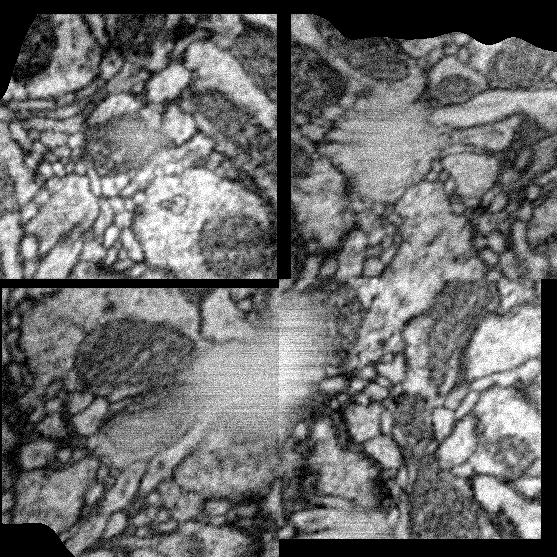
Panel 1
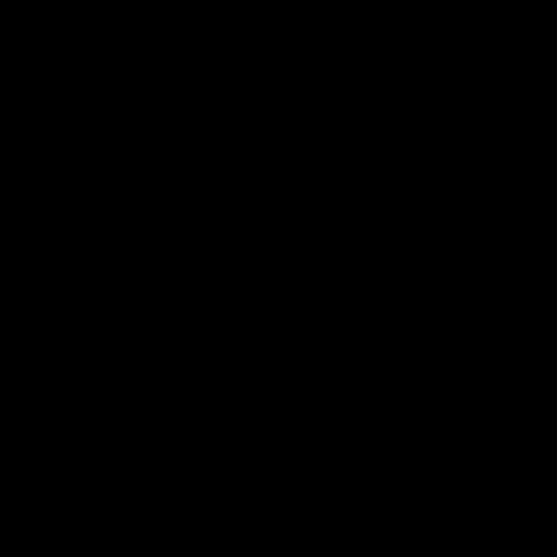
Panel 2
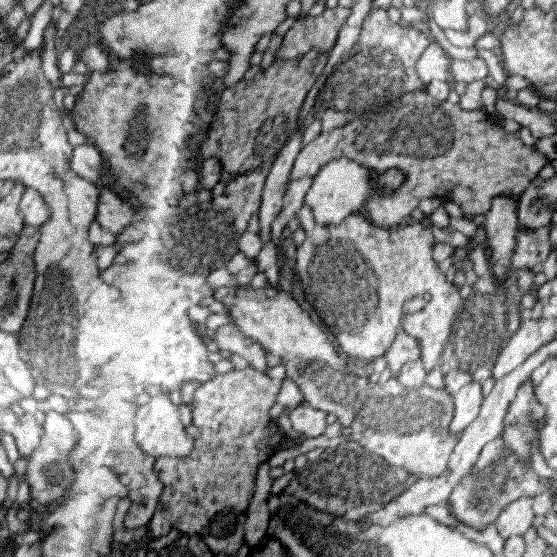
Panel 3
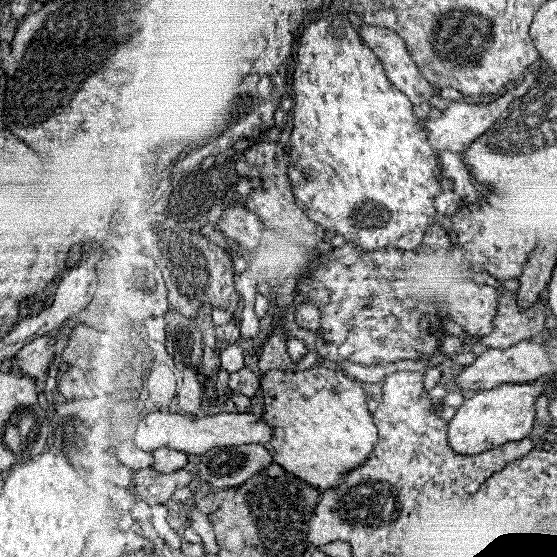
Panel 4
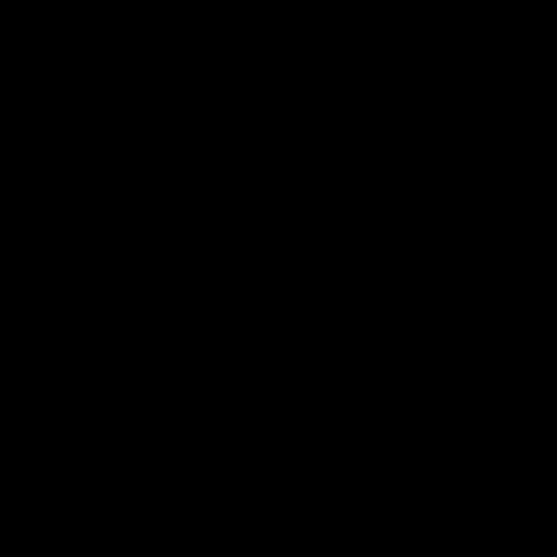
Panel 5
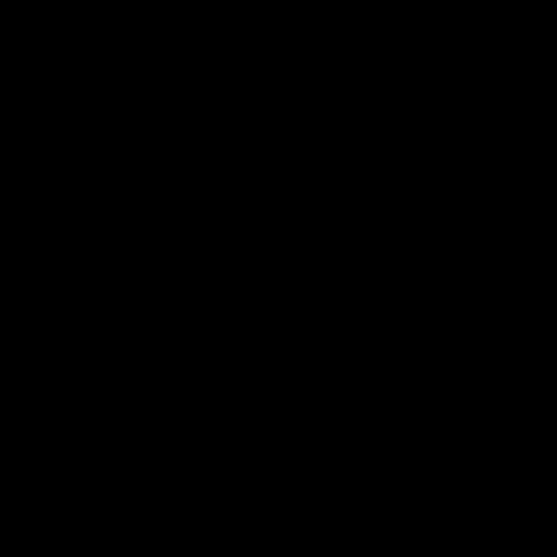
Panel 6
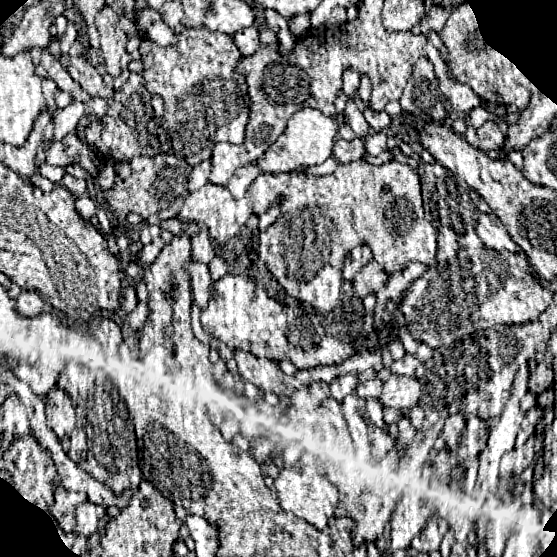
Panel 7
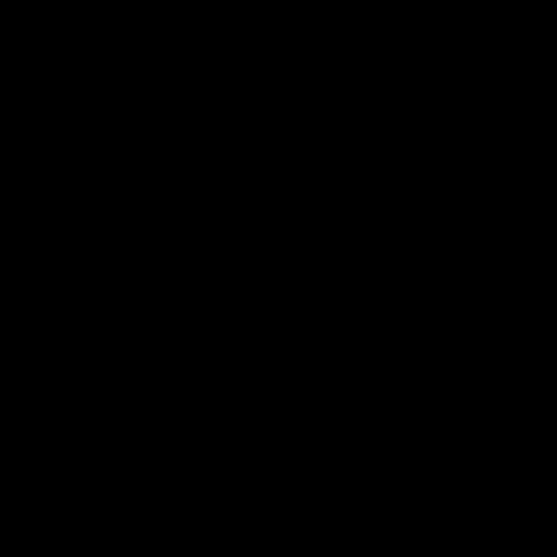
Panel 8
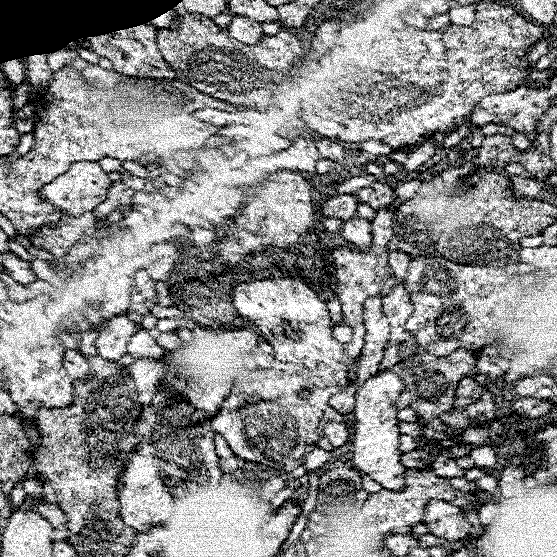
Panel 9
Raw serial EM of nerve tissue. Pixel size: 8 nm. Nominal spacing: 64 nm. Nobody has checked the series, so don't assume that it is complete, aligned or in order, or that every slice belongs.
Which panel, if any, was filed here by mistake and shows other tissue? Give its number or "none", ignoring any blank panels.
4

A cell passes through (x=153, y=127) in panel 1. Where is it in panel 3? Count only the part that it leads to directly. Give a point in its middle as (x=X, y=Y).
(x=455, y=381)

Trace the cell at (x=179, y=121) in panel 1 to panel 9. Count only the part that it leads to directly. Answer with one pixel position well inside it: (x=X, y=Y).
(x=238, y=339)

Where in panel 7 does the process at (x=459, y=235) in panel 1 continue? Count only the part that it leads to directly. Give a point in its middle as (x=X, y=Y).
(x=168, y=349)

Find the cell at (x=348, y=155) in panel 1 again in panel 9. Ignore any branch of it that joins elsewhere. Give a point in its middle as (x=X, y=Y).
(x=116, y=331)

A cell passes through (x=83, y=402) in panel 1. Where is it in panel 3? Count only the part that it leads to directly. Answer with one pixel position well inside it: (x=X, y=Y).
(x=438, y=90)

